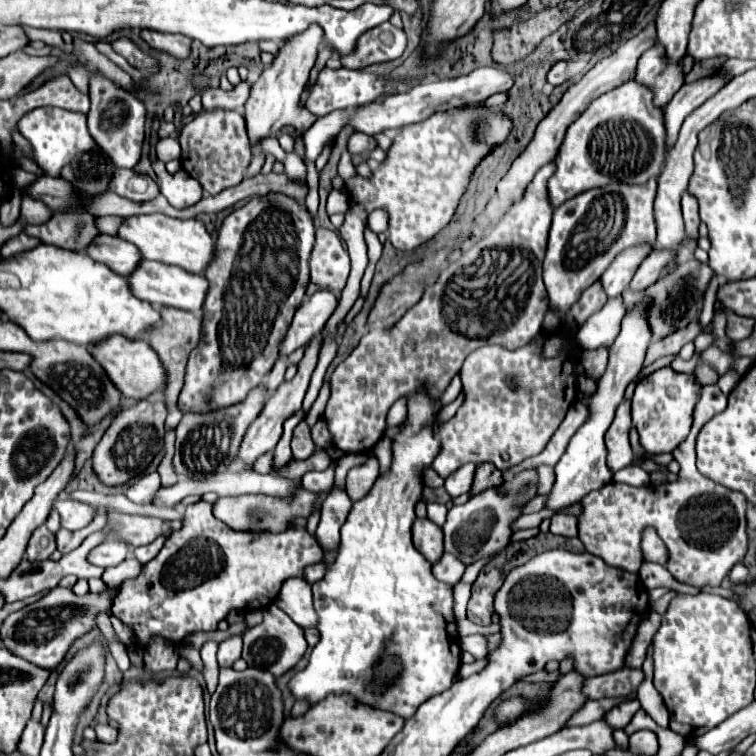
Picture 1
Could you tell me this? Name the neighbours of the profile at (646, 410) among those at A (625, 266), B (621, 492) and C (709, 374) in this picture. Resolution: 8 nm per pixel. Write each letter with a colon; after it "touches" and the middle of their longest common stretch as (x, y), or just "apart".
A: apart
B: touches (692, 420)
C: touches (698, 378)

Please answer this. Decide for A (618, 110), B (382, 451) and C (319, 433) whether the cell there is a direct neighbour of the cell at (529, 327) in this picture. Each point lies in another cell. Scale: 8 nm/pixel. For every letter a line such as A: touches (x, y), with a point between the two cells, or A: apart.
A: touches (547, 185)
B: touches (378, 440)
C: touches (329, 430)

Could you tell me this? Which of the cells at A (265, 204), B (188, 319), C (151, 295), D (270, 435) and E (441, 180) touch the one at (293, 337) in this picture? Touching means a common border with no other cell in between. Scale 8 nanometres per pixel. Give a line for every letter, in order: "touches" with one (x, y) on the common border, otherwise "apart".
A: touches (288, 326)
B: apart
C: apart
D: touches (314, 336)
E: touches (334, 310)

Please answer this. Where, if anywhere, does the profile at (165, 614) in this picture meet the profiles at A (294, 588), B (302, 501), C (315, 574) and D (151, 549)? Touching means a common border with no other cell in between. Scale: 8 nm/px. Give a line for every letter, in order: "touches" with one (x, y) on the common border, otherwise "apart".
A: touches (284, 582)
B: touches (245, 530)
C: touches (309, 565)
D: touches (157, 553)

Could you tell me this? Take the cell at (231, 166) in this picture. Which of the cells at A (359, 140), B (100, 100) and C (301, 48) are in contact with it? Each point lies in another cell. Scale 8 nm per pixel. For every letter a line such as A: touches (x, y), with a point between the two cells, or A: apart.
A: apart
B: apart
C: touches (246, 130)

